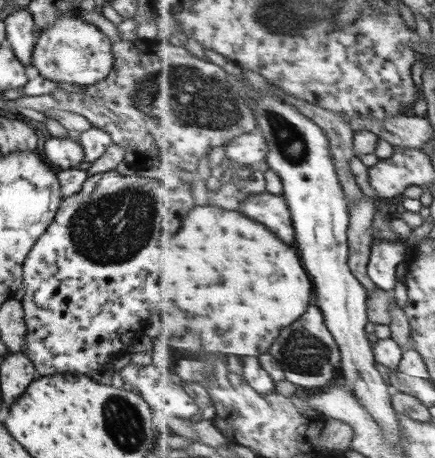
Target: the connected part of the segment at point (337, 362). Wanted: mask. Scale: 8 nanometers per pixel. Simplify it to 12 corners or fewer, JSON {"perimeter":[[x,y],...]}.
{"perimeter":[[319,306],[284,328],[272,346],[298,374],[343,367]]}

